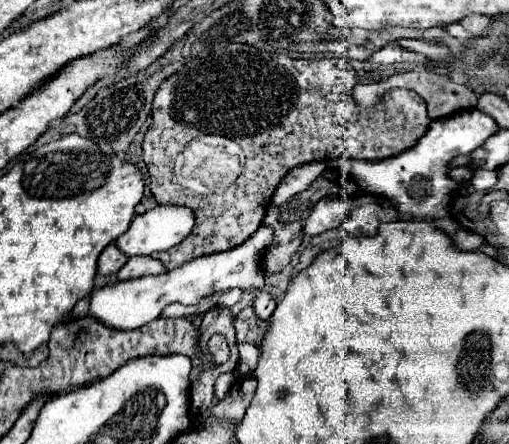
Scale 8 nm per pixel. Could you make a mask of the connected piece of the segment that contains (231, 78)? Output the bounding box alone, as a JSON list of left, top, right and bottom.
[142,43,430,269]

